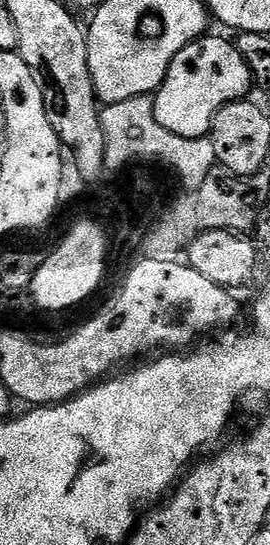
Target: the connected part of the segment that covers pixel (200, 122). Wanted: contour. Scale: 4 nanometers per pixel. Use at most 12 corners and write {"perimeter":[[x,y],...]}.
{"perimeter":[[199,37],[154,97],[176,135],[207,136],[252,89],[233,40]]}

